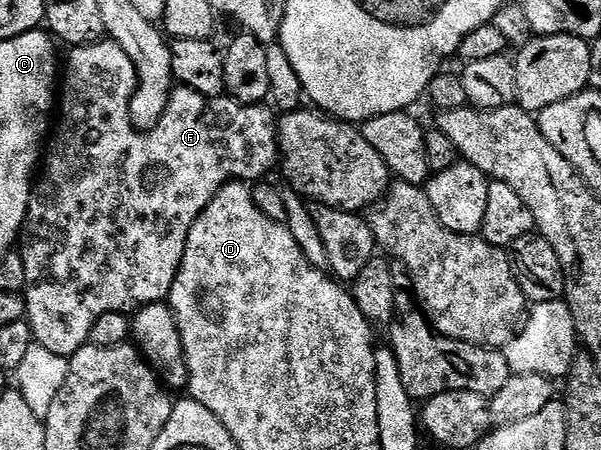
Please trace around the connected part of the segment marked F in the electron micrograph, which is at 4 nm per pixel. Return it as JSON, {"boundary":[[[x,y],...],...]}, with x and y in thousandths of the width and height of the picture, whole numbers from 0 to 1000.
{"boundary":[[[185,89],[151,93],[141,102],[121,102],[111,113],[113,140],[103,147],[103,180],[97,191],[97,269],[77,316],[77,340],[70,351],[70,384],[53,416],[53,433],[47,447],[47,469],[40,482],[40,507],[30,531],[30,560],[37,569],[37,587],[43,587],[43,631],[37,647],[40,673],[47,687],[43,713],[53,733],[58,767],[83,773],[97,791],[118,798],[138,769],[148,767],[150,729],[156,729],[156,711],[163,702],[176,702],[183,693],[213,698],[225,693],[236,680],[248,680],[258,671],[273,671],[286,644],[290,622],[296,613],[296,596],[303,587],[303,569],[309,560],[309,533],[329,480],[363,436],[363,427],[381,404],[408,409],[439,400],[446,387],[463,369],[466,349],[466,316],[463,309],[463,262],[444,233],[428,231],[404,236],[401,227],[378,213],[344,218],[316,196],[295,189],[280,216],[276,249],[263,267],[255,289],[228,289],[216,267],[216,222],[226,202],[226,153],[203,116],[203,107]]]}

